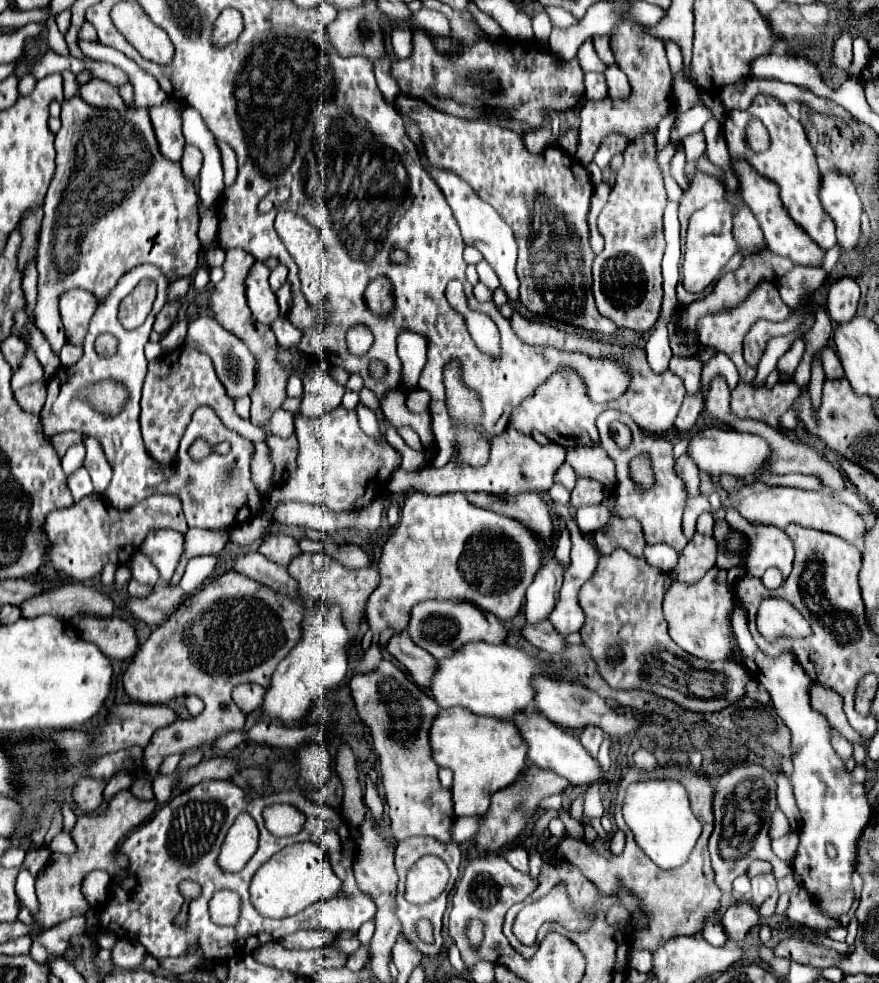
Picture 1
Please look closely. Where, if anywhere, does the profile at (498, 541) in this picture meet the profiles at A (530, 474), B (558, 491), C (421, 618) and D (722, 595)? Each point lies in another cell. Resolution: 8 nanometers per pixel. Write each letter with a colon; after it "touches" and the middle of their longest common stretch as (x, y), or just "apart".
A: touches (440, 493)
B: apart
C: touches (455, 600)
D: apart

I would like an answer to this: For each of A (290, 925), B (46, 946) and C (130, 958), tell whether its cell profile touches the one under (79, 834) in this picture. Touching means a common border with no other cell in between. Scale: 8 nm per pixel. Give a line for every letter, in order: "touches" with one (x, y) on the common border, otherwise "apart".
A: touches (125, 837)
B: touches (64, 921)
C: apart

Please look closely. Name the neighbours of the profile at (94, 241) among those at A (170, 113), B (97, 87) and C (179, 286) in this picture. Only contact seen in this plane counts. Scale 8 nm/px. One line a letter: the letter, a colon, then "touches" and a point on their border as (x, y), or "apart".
A: touches (157, 140)
B: touches (88, 103)
C: touches (180, 278)

